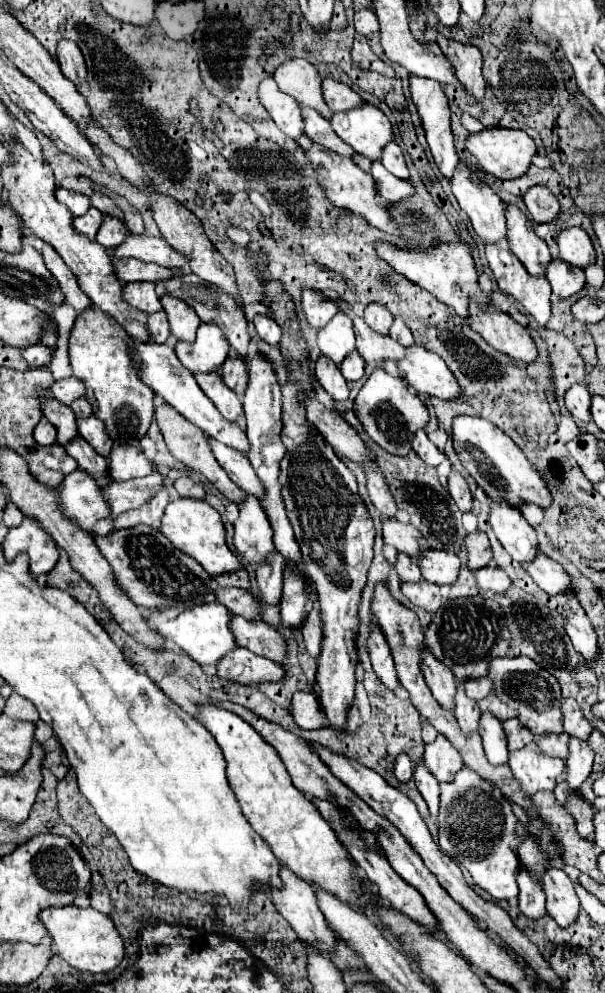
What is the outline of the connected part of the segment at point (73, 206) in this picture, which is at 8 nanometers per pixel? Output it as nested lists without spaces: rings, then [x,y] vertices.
[[[62,186],[56,188],[56,200],[60,204],[64,204],[74,216],[82,216],[88,208],[90,208],[90,202],[88,202],[88,196],[84,194],[78,194],[78,192],[70,192]]]

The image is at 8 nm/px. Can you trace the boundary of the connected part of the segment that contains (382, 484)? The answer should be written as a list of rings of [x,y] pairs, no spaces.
[[[368,464],[366,470],[366,490],[372,500],[372,504],[382,512],[382,516],[394,516],[396,514],[396,502],[388,490],[388,484],[384,480],[384,474],[376,464]]]

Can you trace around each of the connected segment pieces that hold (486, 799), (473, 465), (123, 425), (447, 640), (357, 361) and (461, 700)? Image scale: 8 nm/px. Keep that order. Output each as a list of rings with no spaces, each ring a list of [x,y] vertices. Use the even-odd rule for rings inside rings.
[[[420,762],[414,772],[416,788],[426,800],[432,818],[438,816],[440,850],[454,862],[462,864],[476,886],[486,890],[494,900],[512,900],[518,896],[516,876],[520,872],[520,860],[516,856],[518,836],[516,836],[516,816],[498,788],[480,778],[474,770],[464,766],[454,782],[440,784]],[[440,810],[440,814],[438,814]]]
[[[456,416],[452,422],[452,440],[462,466],[490,498],[500,498],[512,506],[518,506],[520,502],[536,502],[542,508],[550,506],[552,496],[544,480],[512,438],[508,438],[498,426],[474,416]]]
[[[88,308],[86,312],[78,314],[76,324],[70,332],[72,372],[86,386],[86,400],[92,404],[92,414],[104,422],[106,432],[110,440],[114,442],[114,446],[138,446],[154,420],[154,408],[152,408],[154,392],[146,384],[142,384],[142,380],[138,378],[132,366],[132,360],[128,356],[130,354],[128,344],[130,344],[130,338],[126,336],[124,328],[118,328],[118,324],[114,324],[114,320],[106,312],[100,312],[98,308]]]
[[[482,596],[470,600],[452,600],[444,604],[426,630],[426,648],[446,664],[456,680],[464,682],[468,678],[480,678],[488,674],[488,666],[494,658],[506,656],[510,646],[510,632],[504,614],[494,600],[484,600]]]
[[[352,352],[350,356],[344,358],[344,362],[340,364],[340,370],[348,382],[356,382],[364,376],[364,366],[366,366],[364,358],[358,352]]]
[[[458,684],[458,692],[456,692],[456,720],[462,728],[464,734],[472,734],[472,732],[478,732],[478,722],[480,722],[480,708],[474,700],[470,700],[466,694],[464,694],[464,688],[462,684]]]

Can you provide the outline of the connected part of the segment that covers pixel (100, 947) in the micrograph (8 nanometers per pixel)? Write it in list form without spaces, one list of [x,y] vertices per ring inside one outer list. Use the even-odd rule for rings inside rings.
[[[76,906],[46,908],[40,912],[40,920],[46,926],[48,934],[52,936],[56,954],[80,972],[90,972],[90,974],[112,972],[124,958],[124,942],[116,932],[110,916],[94,908],[84,908],[84,910]]]

